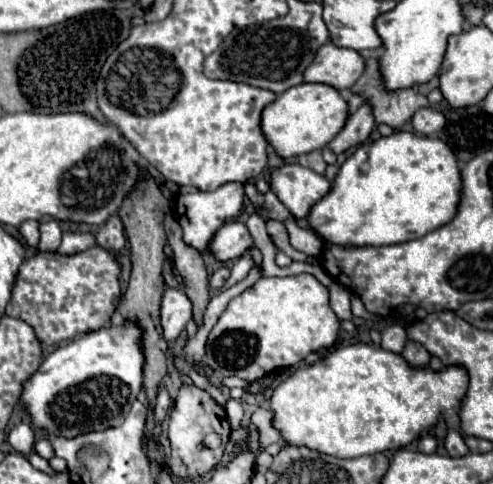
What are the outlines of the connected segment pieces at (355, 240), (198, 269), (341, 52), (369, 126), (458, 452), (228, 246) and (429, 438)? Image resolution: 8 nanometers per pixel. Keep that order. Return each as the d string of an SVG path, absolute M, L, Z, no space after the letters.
M398 131L390 137L380 137L374 143L360 145L344 163L332 181L332 189L308 213L310 231L334 245L394 245L422 237L430 229L438 229L454 217L460 197L458 161L452 149L440 139L416 137L414 133Z
M172 215L164 217L164 229L168 233L168 243L174 251L176 269L184 281L184 293L188 295L188 299L194 305L194 321L198 325L202 325L202 313L210 299L208 273L206 273L202 253L182 241L182 227Z
M326 43L304 73L306 83L326 83L338 91L350 89L364 71L364 59L354 49Z
M362 105L344 125L344 129L330 141L330 149L338 155L344 153L348 147L360 145L368 139L370 131L374 129L374 117L370 113L370 105Z
M450 429L448 431L446 441L444 441L444 447L446 447L446 451L448 451L450 457L462 457L462 455L470 453L468 447L466 447L466 443L464 443L464 439L462 439L462 435L456 429Z
M230 221L222 229L218 229L218 233L214 233L214 237L210 239L208 255L212 255L212 259L218 263L226 263L238 259L250 247L252 237L246 225L240 221Z
M424 433L420 439L418 439L418 447L424 451L424 453L434 453L438 449L438 441L432 433Z

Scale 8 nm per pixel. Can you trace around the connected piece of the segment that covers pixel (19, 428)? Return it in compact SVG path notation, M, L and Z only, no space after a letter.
M22 421L20 425L16 425L16 427L10 431L10 435L8 435L8 443L10 443L16 451L20 451L20 453L24 453L24 455L28 457L28 455L32 453L32 445L34 445L34 433L32 433L30 423Z

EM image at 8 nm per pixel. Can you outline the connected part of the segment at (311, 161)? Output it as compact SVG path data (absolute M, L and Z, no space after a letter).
M312 151L312 153L308 153L306 155L306 161L308 161L308 167L312 169L312 171L316 171L316 173L324 173L326 171L326 163L324 163L324 159L322 159L322 151Z

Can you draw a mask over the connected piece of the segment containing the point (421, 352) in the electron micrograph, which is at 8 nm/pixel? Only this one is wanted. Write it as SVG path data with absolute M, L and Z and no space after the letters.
M408 341L400 355L406 359L406 363L412 369L424 369L430 363L430 353L420 343L414 343L414 341Z

